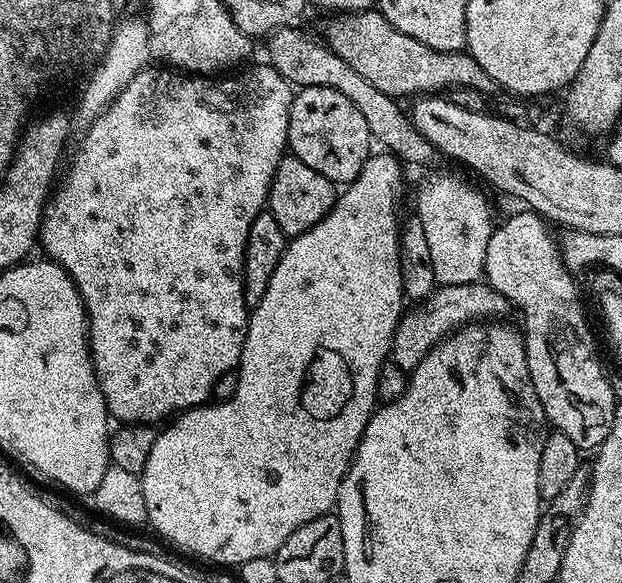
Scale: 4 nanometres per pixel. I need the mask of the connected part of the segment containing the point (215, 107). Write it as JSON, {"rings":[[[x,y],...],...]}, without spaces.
{"rings":[[[266,62],[248,69],[239,80],[233,80],[228,75],[211,78],[209,75],[171,70],[166,66],[147,66],[137,72],[132,82],[128,82],[128,86],[124,86],[124,90],[120,90],[120,94],[107,106],[104,114],[96,117],[85,129],[86,137],[70,164],[70,173],[66,177],[63,175],[53,189],[46,202],[46,213],[42,215],[40,248],[70,275],[82,295],[86,319],[90,321],[90,356],[94,360],[98,385],[104,394],[107,413],[123,425],[154,426],[157,420],[165,421],[187,408],[205,405],[215,395],[221,376],[235,371],[242,363],[244,338],[251,314],[244,298],[242,281],[246,243],[252,222],[256,222],[258,215],[267,207],[276,166],[280,166],[282,157],[288,152],[288,118],[295,89]]]}

